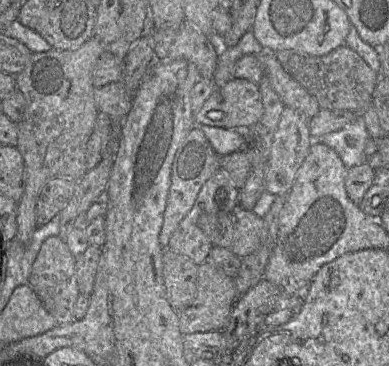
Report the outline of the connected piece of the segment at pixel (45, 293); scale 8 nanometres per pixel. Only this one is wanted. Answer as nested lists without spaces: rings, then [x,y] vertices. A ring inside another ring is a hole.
[[[52,236],[43,242],[29,275],[29,286],[39,296],[58,324],[68,324],[77,320],[74,317],[74,306],[80,293],[75,262],[76,258],[70,252],[67,243],[59,236]]]

